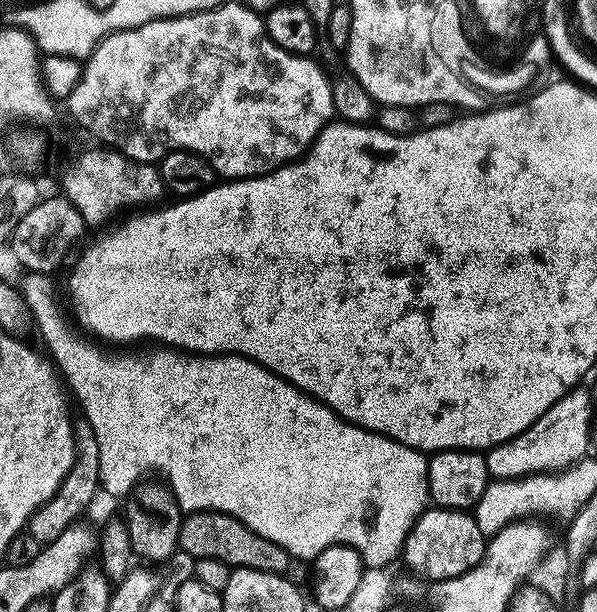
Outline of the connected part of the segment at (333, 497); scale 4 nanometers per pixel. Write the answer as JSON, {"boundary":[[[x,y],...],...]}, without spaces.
{"boundary":[[[26,272],[24,276],[21,285],[19,284],[19,292],[22,299],[25,300],[25,306],[29,309],[32,324],[35,329],[37,325],[37,333],[41,336],[42,343],[49,348],[48,356],[51,358],[52,364],[59,370],[71,397],[71,392],[73,392],[74,399],[81,404],[81,409],[85,412],[82,413],[83,420],[89,424],[91,431],[95,431],[95,443],[99,443],[100,488],[104,492],[105,489],[109,493],[115,492],[117,485],[125,491],[132,490],[133,486],[148,474],[145,473],[148,469],[158,469],[162,473],[158,474],[167,482],[179,507],[186,514],[200,513],[203,509],[214,509],[217,513],[231,515],[242,521],[247,527],[251,527],[251,531],[255,531],[255,535],[263,535],[263,539],[271,539],[271,543],[279,543],[279,547],[286,549],[290,558],[296,560],[298,557],[301,561],[313,563],[325,548],[330,548],[333,545],[346,545],[360,555],[368,568],[385,569],[388,566],[388,561],[396,553],[398,556],[404,550],[405,540],[411,527],[430,504],[429,463],[426,454],[422,453],[420,449],[412,449],[381,433],[373,433],[370,429],[364,429],[358,425],[352,425],[350,421],[344,421],[334,409],[329,409],[322,401],[316,401],[308,393],[301,392],[290,381],[285,381],[271,370],[263,368],[258,361],[252,361],[249,357],[240,357],[237,353],[206,355],[172,347],[149,347],[153,349],[147,350],[146,353],[108,353],[107,350],[97,346],[100,344],[96,340],[90,339],[88,336],[80,337],[73,330],[74,322],[68,316],[65,318],[61,314],[61,309],[57,306],[57,293],[49,286],[50,274]]]}

